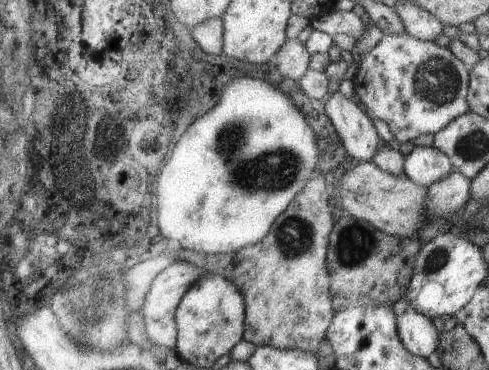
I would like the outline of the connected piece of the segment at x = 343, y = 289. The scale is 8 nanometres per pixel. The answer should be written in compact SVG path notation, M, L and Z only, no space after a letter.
M348 215L336 221L328 249L328 270L331 272L331 293L336 312L365 304L394 306L402 300L412 284L416 256L423 242L418 239L388 235L366 220Z

